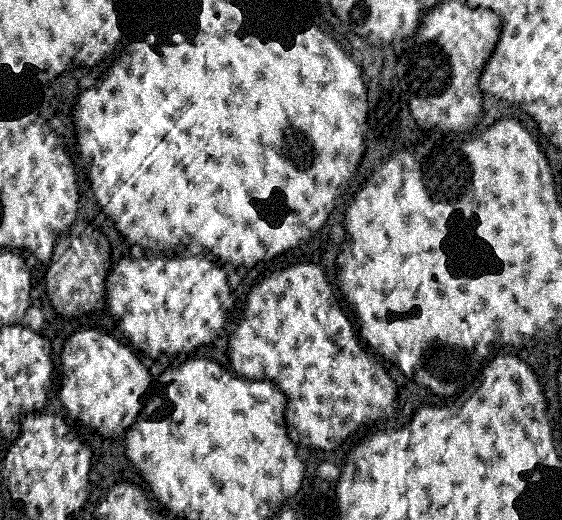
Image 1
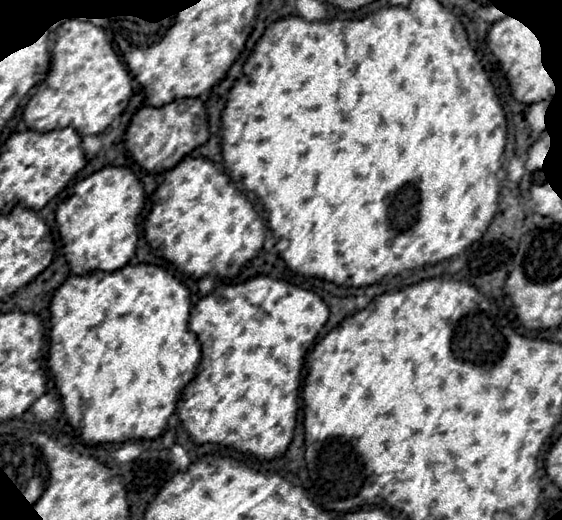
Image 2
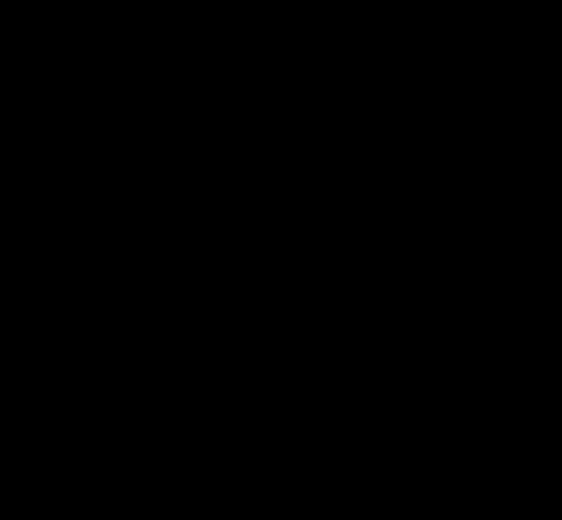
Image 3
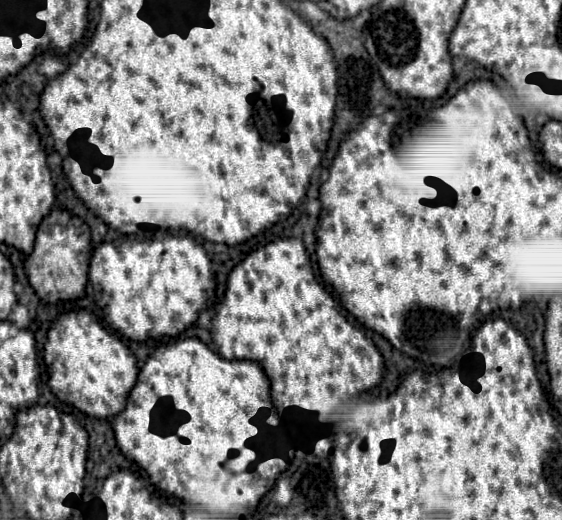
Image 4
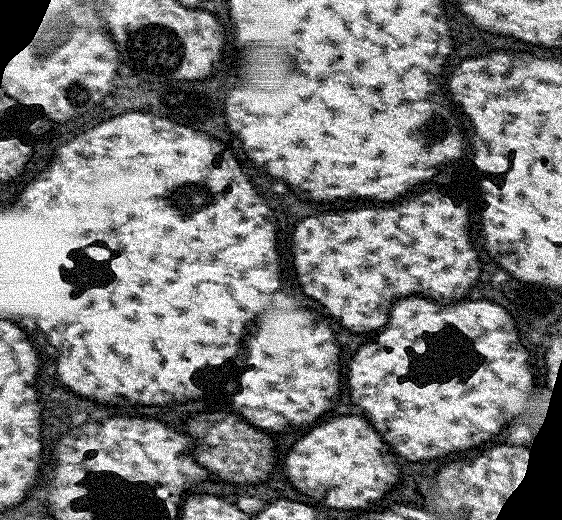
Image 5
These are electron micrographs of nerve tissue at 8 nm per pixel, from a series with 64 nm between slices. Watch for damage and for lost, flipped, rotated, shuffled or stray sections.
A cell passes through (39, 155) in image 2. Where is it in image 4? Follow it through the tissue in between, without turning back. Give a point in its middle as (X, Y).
(3, 376)

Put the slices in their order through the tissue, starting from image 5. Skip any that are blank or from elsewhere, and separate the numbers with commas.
5, 1, 4, 2

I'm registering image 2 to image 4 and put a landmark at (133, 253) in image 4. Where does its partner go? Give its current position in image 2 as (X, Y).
(214, 194)

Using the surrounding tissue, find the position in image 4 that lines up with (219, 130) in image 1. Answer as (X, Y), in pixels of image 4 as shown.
(195, 115)

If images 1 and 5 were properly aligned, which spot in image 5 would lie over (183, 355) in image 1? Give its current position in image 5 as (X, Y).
(335, 378)

